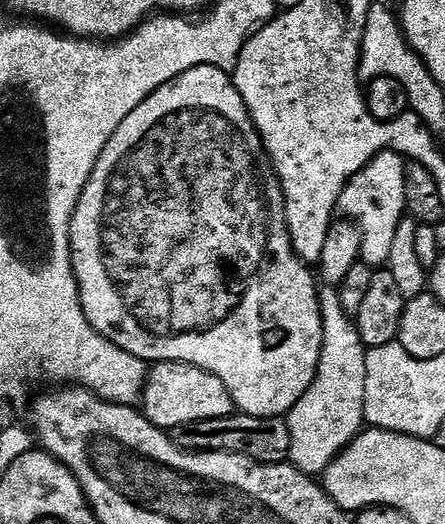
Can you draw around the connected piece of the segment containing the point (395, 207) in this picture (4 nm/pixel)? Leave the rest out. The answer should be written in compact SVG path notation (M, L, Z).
M391 151L378 153L365 169L360 169L358 175L350 178L348 186L342 191L338 209L347 220L360 228L364 235L360 255L365 265L384 267L388 264L394 234L398 232L398 223L406 216L405 168L405 158L399 153Z

